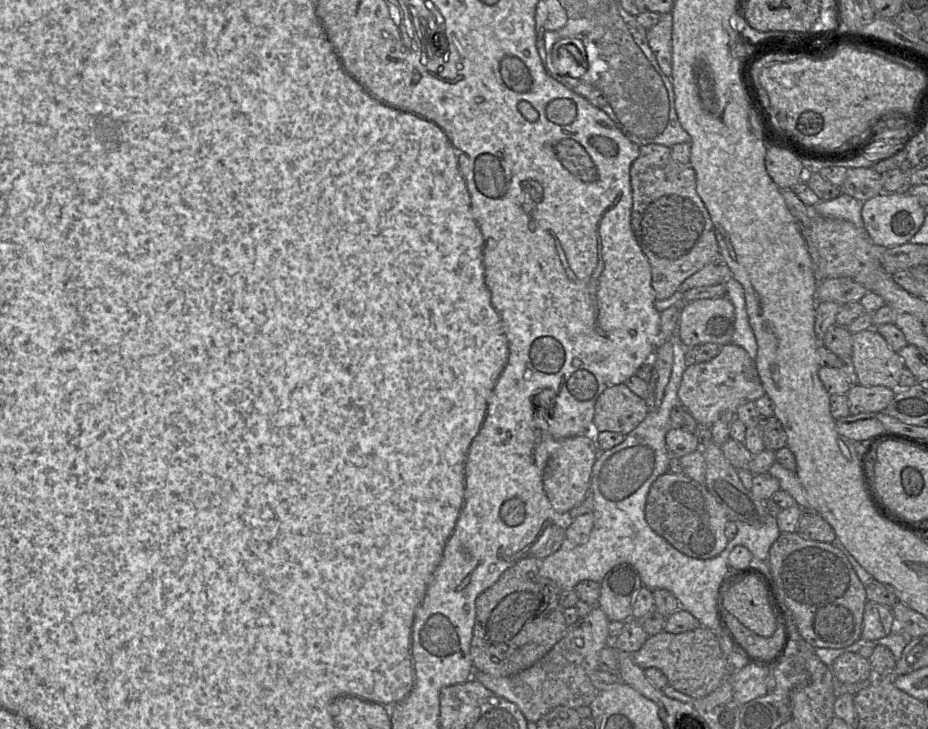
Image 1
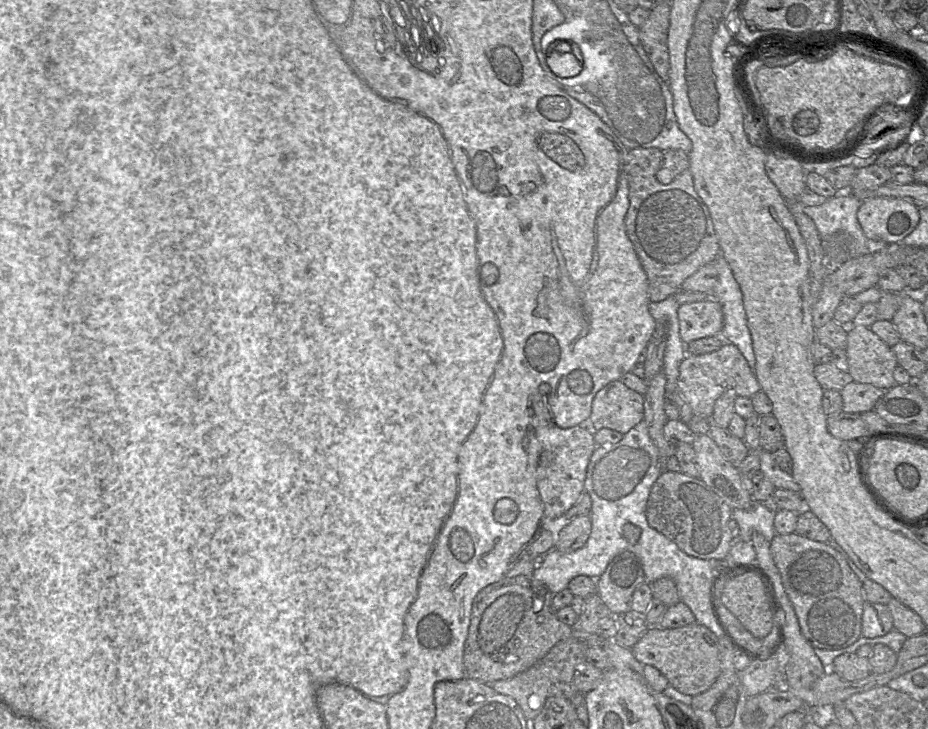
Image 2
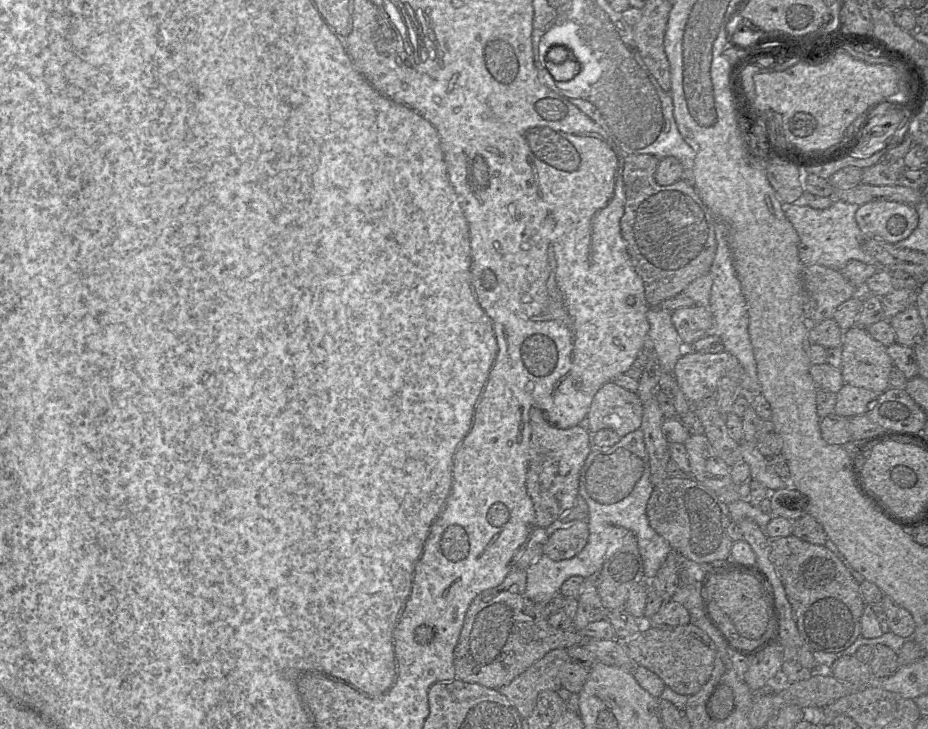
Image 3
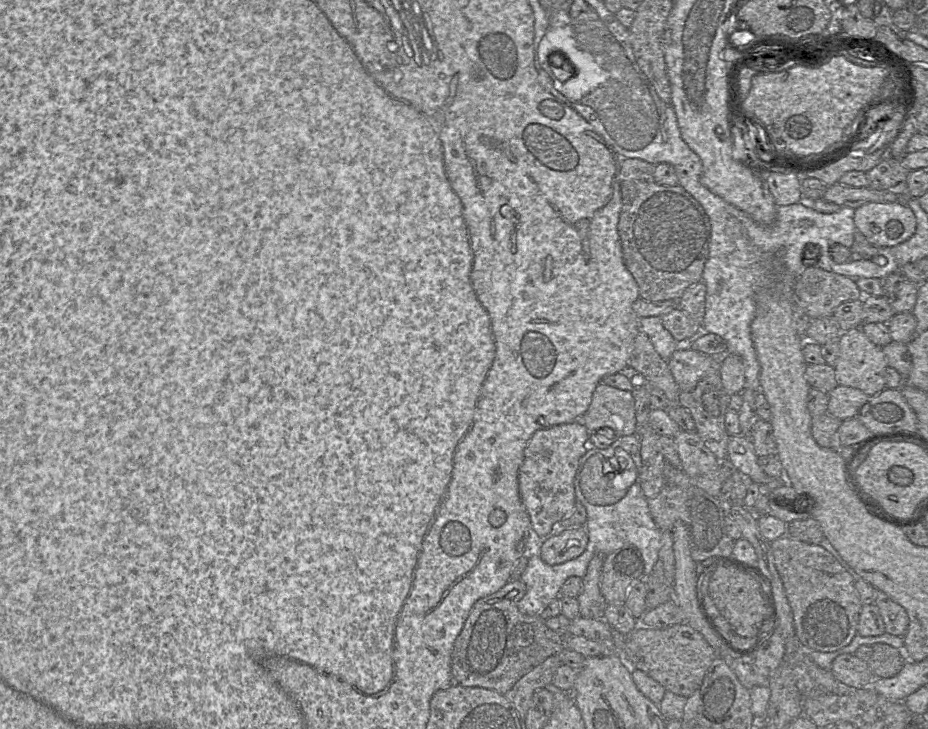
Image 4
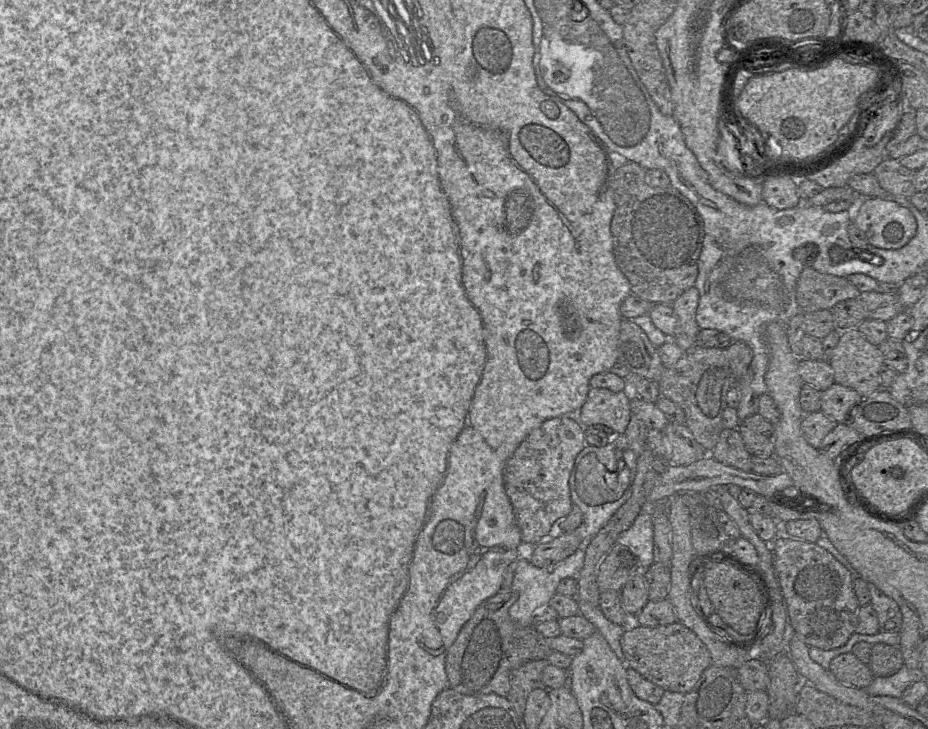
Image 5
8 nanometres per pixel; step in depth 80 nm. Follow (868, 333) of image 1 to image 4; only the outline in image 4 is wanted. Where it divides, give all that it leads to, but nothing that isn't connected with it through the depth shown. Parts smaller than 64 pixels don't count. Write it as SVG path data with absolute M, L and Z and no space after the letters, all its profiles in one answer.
M861 328L842 332L838 341L839 354L833 367L838 385L857 388L869 397L885 389L885 369L888 365L882 347L871 342Z

